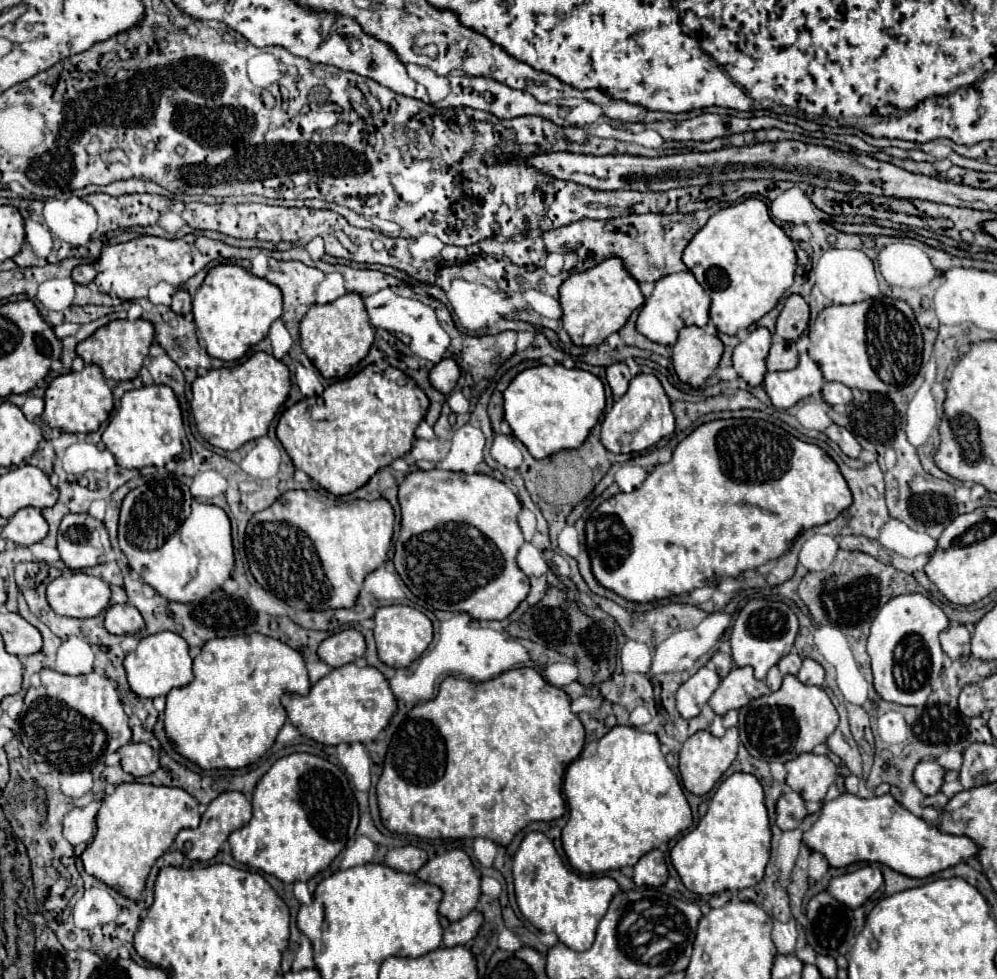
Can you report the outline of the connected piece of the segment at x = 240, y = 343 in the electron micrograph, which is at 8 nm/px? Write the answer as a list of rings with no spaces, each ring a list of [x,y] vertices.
[[[237,264],[213,266],[203,282],[207,288],[199,288],[193,298],[193,314],[197,334],[205,340],[209,356],[219,360],[239,360],[251,346],[261,342],[269,326],[281,318],[283,294],[265,278],[253,276],[249,270]]]

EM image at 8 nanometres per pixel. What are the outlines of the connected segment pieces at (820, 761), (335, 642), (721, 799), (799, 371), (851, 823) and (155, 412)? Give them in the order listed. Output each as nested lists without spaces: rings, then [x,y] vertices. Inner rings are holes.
[[[799,754],[797,758],[785,764],[787,768],[787,786],[801,794],[803,800],[819,802],[827,788],[837,778],[837,766],[829,760],[829,756],[819,754]]]
[[[347,628],[347,630],[341,630],[339,634],[325,638],[319,644],[317,654],[331,668],[337,668],[337,666],[361,660],[365,656],[365,648],[367,648],[365,636],[355,628]]]
[[[735,772],[717,788],[717,792],[709,802],[709,810],[701,818],[697,828],[691,830],[673,846],[671,862],[679,872],[687,890],[695,894],[719,894],[723,890],[743,890],[761,882],[765,866],[769,862],[769,848],[771,848],[771,828],[769,828],[769,814],[765,808],[763,786],[753,774]]]
[[[807,352],[799,354],[797,368],[785,372],[767,372],[763,380],[765,392],[779,410],[787,410],[799,400],[821,392],[823,384],[823,374]]]
[[[847,792],[841,794],[821,808],[819,820],[803,832],[803,842],[811,850],[821,852],[829,866],[835,868],[845,868],[863,860],[881,862],[911,878],[927,878],[979,856],[979,846],[971,838],[941,832],[937,826],[901,806],[891,794],[873,796],[869,800]]]
[[[141,386],[129,390],[121,398],[121,408],[111,418],[103,432],[103,444],[115,456],[121,468],[143,468],[143,466],[163,466],[171,458],[179,456],[185,446],[185,428],[181,420],[179,402],[169,386]]]

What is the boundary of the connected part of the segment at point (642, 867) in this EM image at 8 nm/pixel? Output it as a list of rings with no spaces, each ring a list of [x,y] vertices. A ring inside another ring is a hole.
[[[661,850],[647,852],[637,864],[633,872],[633,880],[637,886],[663,886],[669,878],[665,854]]]

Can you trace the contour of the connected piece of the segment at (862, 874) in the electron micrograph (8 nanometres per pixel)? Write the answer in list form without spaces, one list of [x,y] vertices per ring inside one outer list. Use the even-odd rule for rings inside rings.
[[[863,866],[855,872],[837,876],[831,880],[827,892],[849,908],[859,908],[875,890],[883,884],[883,874],[879,868]]]

